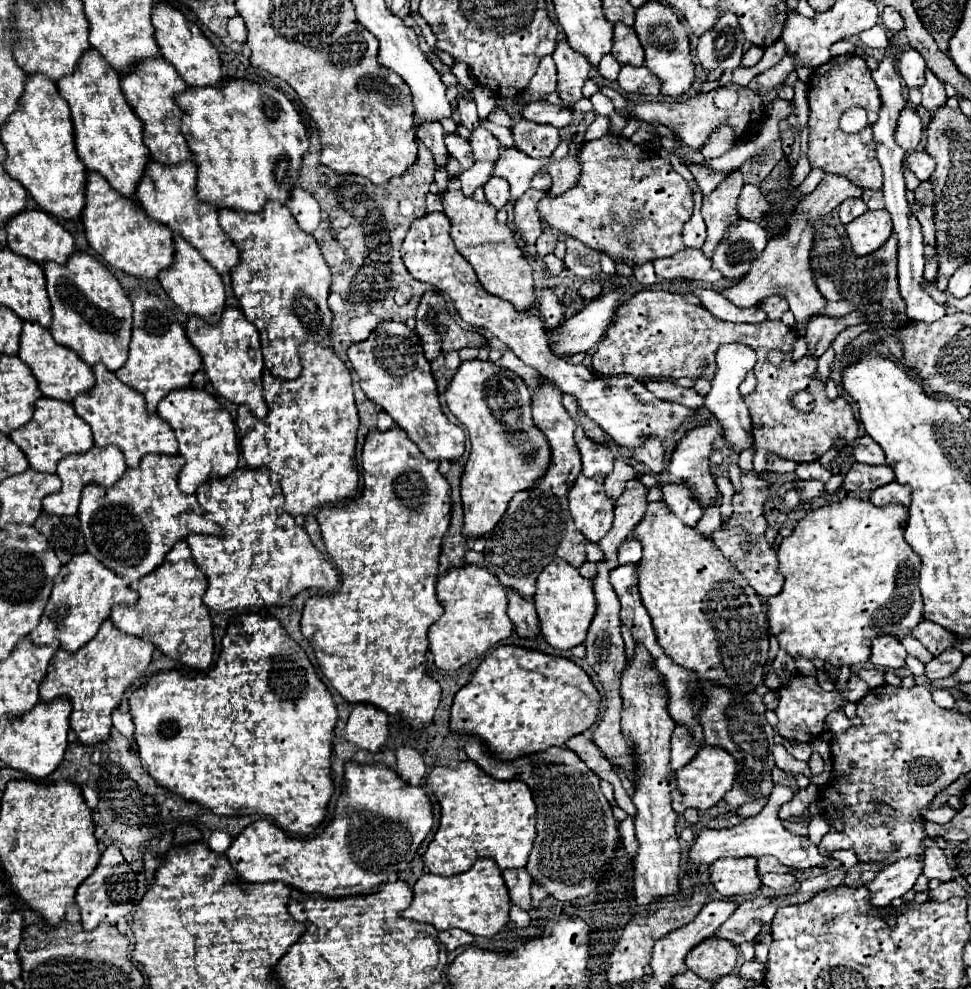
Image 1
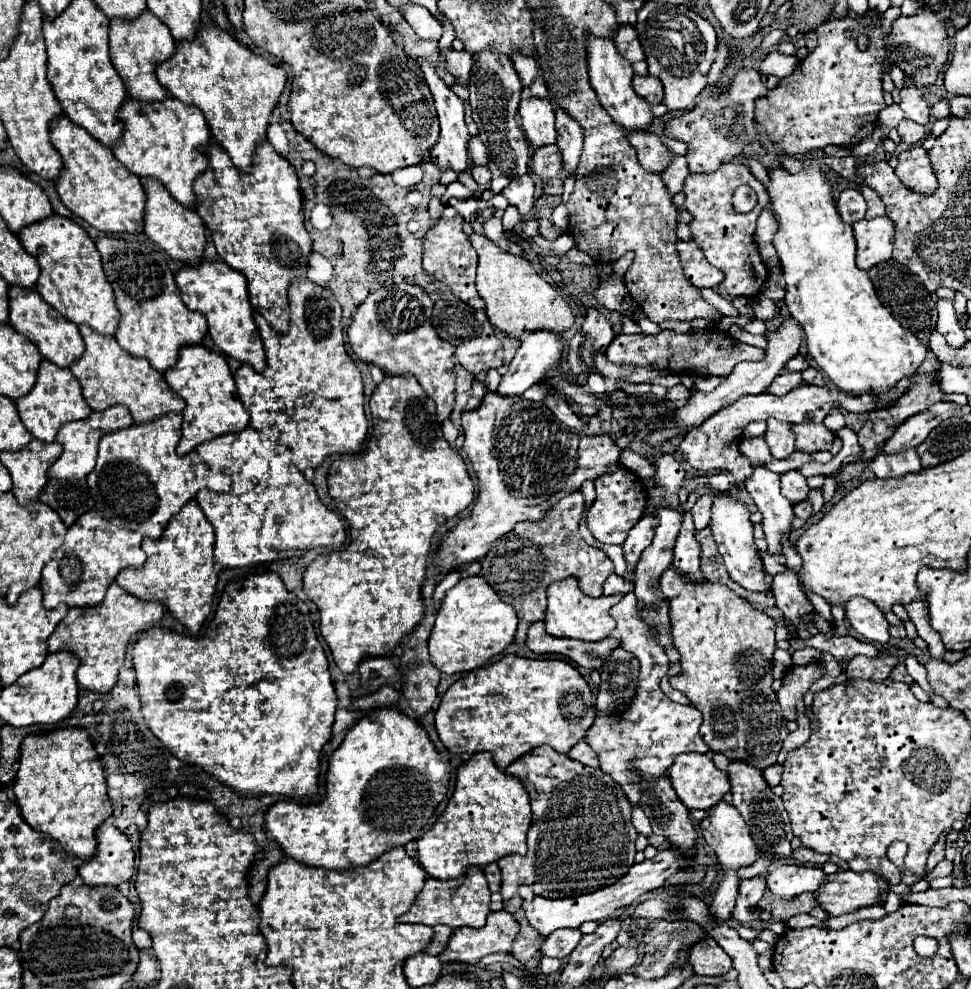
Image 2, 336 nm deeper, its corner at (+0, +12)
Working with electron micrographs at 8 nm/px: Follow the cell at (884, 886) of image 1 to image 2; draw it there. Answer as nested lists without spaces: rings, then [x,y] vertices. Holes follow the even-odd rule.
[[[839,870],[825,876],[823,884],[813,892],[813,896],[827,916],[841,916],[857,908],[877,904],[879,888],[885,890],[887,884],[871,872],[857,874],[853,870]]]

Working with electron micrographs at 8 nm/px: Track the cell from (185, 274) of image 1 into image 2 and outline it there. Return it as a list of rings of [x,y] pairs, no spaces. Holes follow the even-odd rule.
[[[143,180],[143,190],[147,194],[147,204],[145,204],[145,228],[143,232],[157,242],[171,258],[181,260],[183,264],[199,264],[203,260],[203,248],[205,248],[205,224],[199,218],[199,214],[179,202],[171,194],[167,194],[167,188],[159,184],[159,180]]]

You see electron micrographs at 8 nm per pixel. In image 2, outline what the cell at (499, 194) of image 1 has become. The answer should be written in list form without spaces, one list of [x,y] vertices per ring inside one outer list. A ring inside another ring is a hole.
[[[525,174],[521,178],[515,178],[501,194],[509,200],[511,206],[517,206],[521,216],[527,216],[529,210],[533,208],[533,202],[535,202],[533,192],[535,192],[533,180],[531,180],[529,174]]]

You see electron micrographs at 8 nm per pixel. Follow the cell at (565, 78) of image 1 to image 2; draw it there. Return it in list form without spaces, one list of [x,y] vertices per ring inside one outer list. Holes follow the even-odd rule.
[[[557,110],[557,146],[563,156],[563,174],[565,176],[575,176],[581,148],[583,148],[583,132],[579,124],[567,116],[567,112]]]

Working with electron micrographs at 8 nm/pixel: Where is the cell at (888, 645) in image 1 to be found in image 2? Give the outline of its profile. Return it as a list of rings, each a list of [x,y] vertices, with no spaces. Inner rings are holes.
[[[859,596],[851,598],[845,604],[845,616],[851,622],[851,626],[869,642],[889,642],[889,624],[885,620],[885,614],[879,608],[875,608],[875,604],[871,604],[869,600]]]

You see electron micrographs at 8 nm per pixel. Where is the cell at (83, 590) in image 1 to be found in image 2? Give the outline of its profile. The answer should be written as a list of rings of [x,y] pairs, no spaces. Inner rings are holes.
[[[85,512],[75,524],[69,526],[65,542],[57,548],[55,556],[47,562],[41,576],[43,604],[55,608],[65,602],[69,606],[95,606],[103,600],[109,584],[123,568],[139,568],[145,564],[145,552],[141,550],[140,524],[122,520],[122,525],[111,524],[99,512]]]

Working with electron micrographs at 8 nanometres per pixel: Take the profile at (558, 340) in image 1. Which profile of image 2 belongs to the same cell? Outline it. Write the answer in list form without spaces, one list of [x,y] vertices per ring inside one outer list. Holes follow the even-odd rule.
[[[531,332],[523,338],[521,348],[509,364],[507,374],[497,388],[499,396],[523,396],[527,388],[541,382],[543,374],[559,368],[563,338],[553,332]]]

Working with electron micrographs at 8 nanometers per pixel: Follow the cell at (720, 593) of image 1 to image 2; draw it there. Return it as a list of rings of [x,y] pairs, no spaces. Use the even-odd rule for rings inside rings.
[[[673,568],[663,572],[659,584],[671,602],[671,636],[681,654],[681,674],[671,678],[671,686],[701,710],[705,744],[715,754],[725,754],[729,760],[741,760],[759,770],[773,766],[787,738],[787,722],[771,688],[775,620],[755,610],[727,586],[685,582]]]

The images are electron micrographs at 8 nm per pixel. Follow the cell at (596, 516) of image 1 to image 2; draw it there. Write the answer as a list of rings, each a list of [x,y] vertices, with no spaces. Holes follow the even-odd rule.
[[[619,468],[619,472],[613,472],[611,476],[601,476],[595,480],[595,490],[597,498],[593,506],[589,508],[587,514],[587,528],[593,534],[593,538],[601,544],[623,544],[627,538],[627,532],[641,520],[645,504],[647,504],[647,494],[645,488],[633,472],[627,472],[625,468]]]

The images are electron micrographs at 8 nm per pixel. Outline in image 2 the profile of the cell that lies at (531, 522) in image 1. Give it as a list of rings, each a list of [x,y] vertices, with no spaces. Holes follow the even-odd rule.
[[[573,492],[571,496],[565,496],[557,508],[551,508],[547,516],[539,524],[517,524],[509,536],[495,542],[491,546],[491,552],[483,558],[483,570],[481,576],[487,580],[487,584],[499,594],[499,598],[507,604],[511,604],[519,618],[519,628],[515,634],[515,644],[519,648],[525,646],[527,630],[533,622],[539,622],[545,618],[547,608],[547,596],[545,590],[551,582],[575,576],[579,580],[581,592],[589,596],[601,596],[603,594],[603,582],[609,574],[613,574],[613,562],[609,556],[589,546],[581,534],[579,534],[579,520],[583,514],[583,496],[581,492]]]

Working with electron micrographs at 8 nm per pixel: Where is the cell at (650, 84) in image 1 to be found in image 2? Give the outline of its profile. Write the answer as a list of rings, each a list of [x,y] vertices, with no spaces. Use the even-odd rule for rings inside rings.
[[[635,76],[633,88],[651,106],[663,102],[663,84],[659,84],[653,76]]]

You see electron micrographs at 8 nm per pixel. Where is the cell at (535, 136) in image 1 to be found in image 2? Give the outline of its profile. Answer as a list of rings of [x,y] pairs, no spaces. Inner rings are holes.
[[[555,144],[551,146],[543,146],[537,148],[533,154],[533,162],[531,162],[531,170],[541,178],[541,180],[551,180],[561,172],[563,160],[559,156],[559,148]]]

